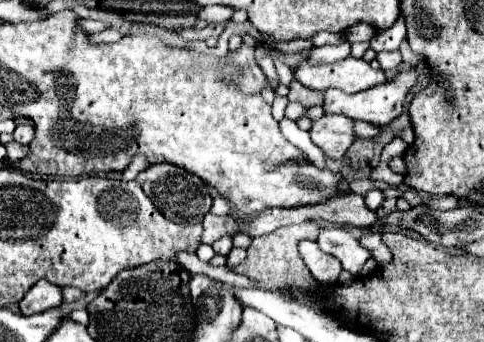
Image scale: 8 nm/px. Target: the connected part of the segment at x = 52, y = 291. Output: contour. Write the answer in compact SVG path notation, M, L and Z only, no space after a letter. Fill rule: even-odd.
M41 280L25 294L25 298L19 302L19 308L25 316L31 316L31 314L45 312L45 310L61 306L61 304L63 304L61 288L51 282Z

